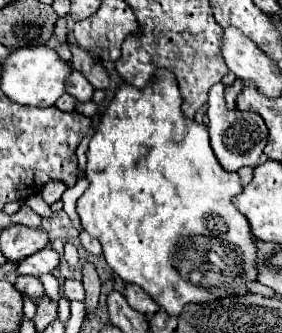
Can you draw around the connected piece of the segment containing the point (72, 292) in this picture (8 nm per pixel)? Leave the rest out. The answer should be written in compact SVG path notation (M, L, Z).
M68 279L64 283L64 297L66 299L76 299L76 301L84 301L84 287L82 287L82 281L74 281L74 279Z

